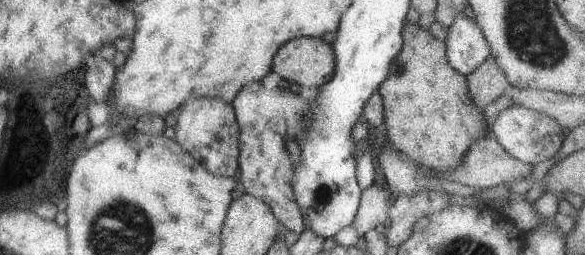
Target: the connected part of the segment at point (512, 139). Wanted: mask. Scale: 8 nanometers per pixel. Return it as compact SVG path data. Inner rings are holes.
M516 104L497 114L491 126L498 142L510 156L532 166L556 156L565 139L562 129L560 123L546 113Z

